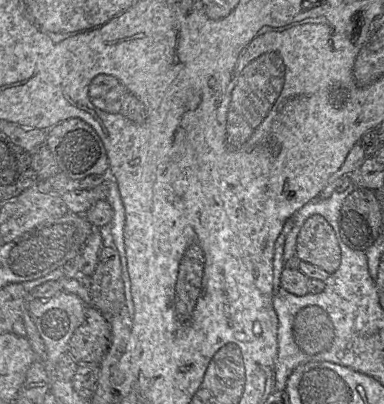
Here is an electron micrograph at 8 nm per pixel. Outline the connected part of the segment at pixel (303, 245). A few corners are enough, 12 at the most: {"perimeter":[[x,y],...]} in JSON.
{"perimeter":[[323,216],[306,220],[296,256],[329,274],[340,246]]}

